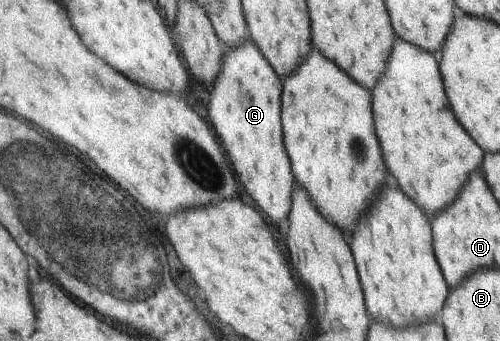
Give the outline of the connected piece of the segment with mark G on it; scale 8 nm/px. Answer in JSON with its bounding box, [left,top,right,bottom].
[209,39,295,223]

